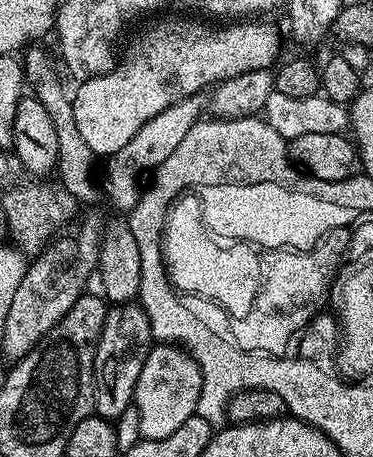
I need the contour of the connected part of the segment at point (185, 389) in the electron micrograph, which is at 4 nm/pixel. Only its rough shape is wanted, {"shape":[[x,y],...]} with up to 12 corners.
{"shape":[[151,346],[134,390],[141,438],[172,437],[197,412],[200,369]]}

